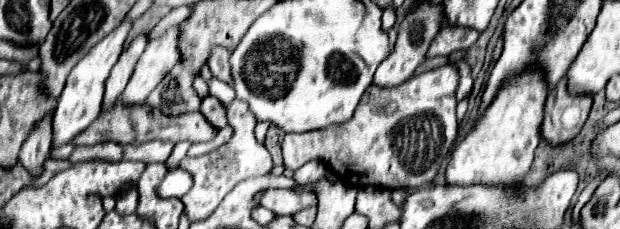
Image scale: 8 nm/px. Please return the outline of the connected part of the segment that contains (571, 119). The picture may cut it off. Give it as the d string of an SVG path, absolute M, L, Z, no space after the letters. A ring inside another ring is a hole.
M562 79L546 99L540 137L550 147L568 143L584 127L590 107L592 107L592 95L578 95L578 97L568 95L566 79Z

